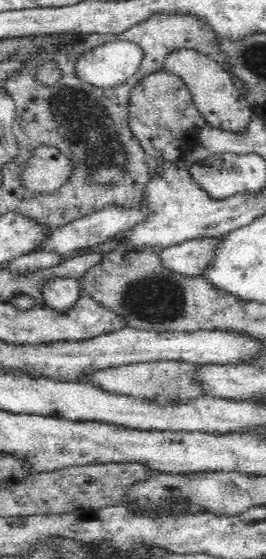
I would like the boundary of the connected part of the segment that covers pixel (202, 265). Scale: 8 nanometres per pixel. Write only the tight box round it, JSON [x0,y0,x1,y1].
[160,236,223,276]

